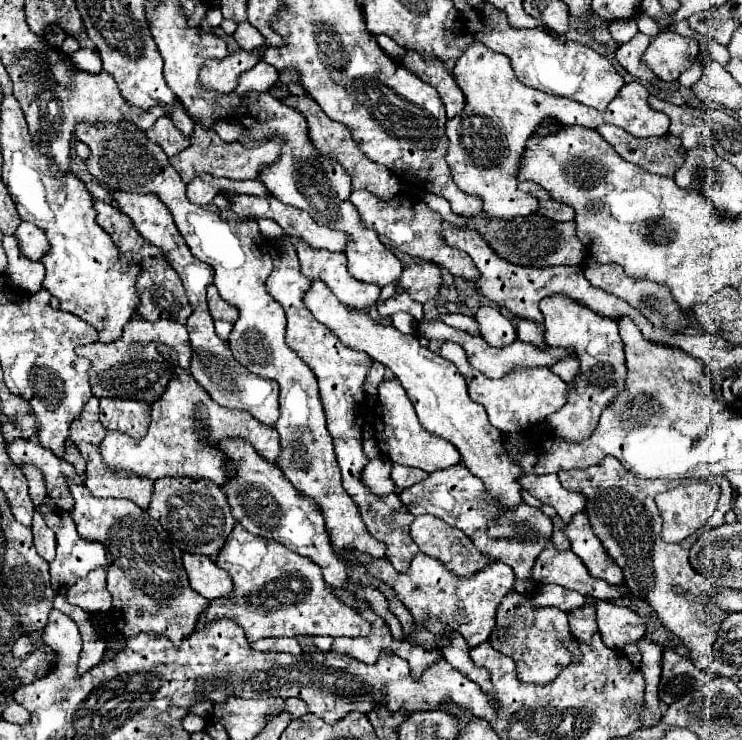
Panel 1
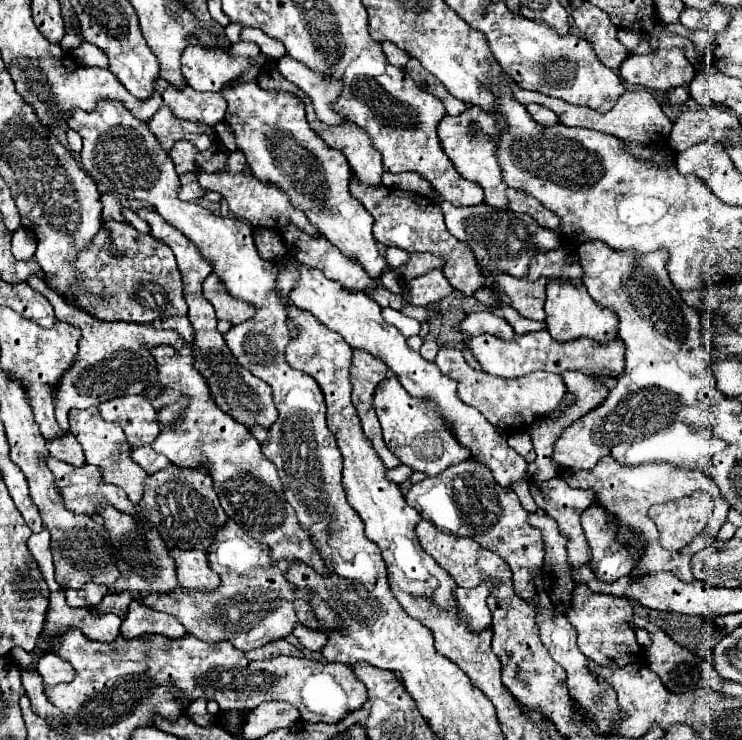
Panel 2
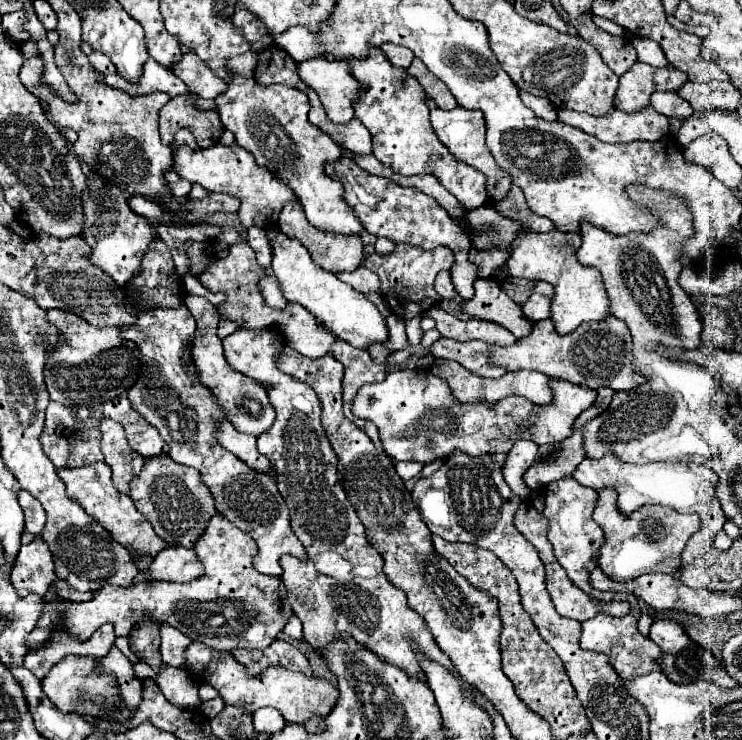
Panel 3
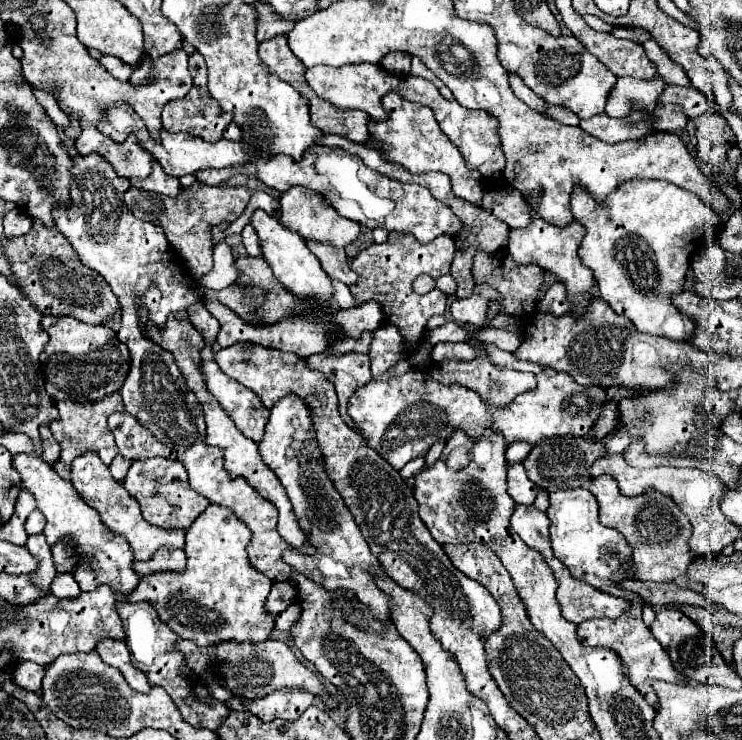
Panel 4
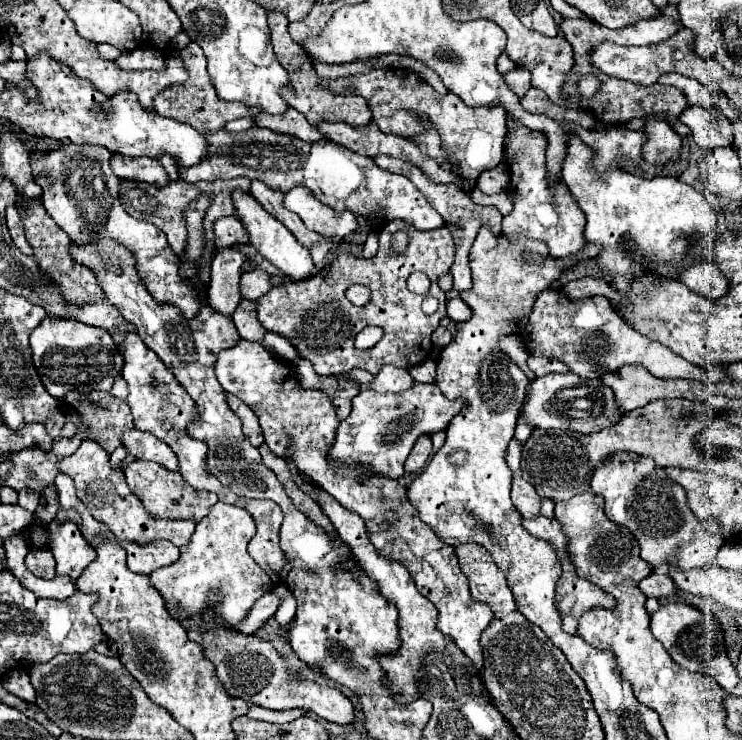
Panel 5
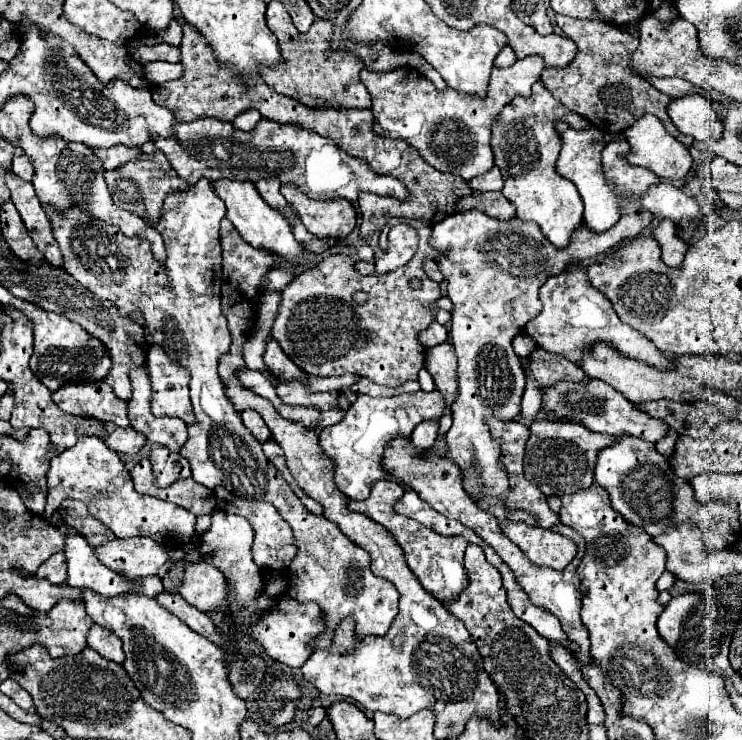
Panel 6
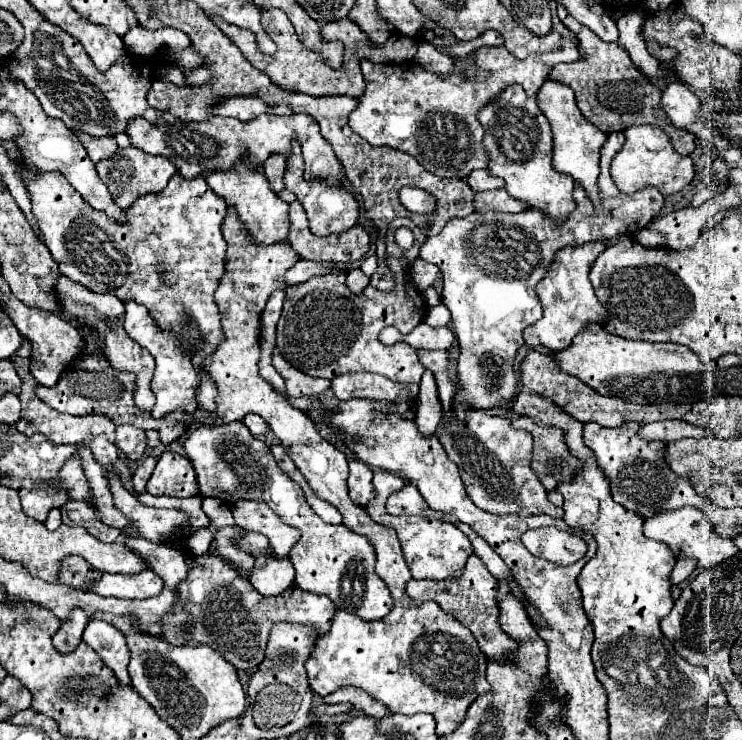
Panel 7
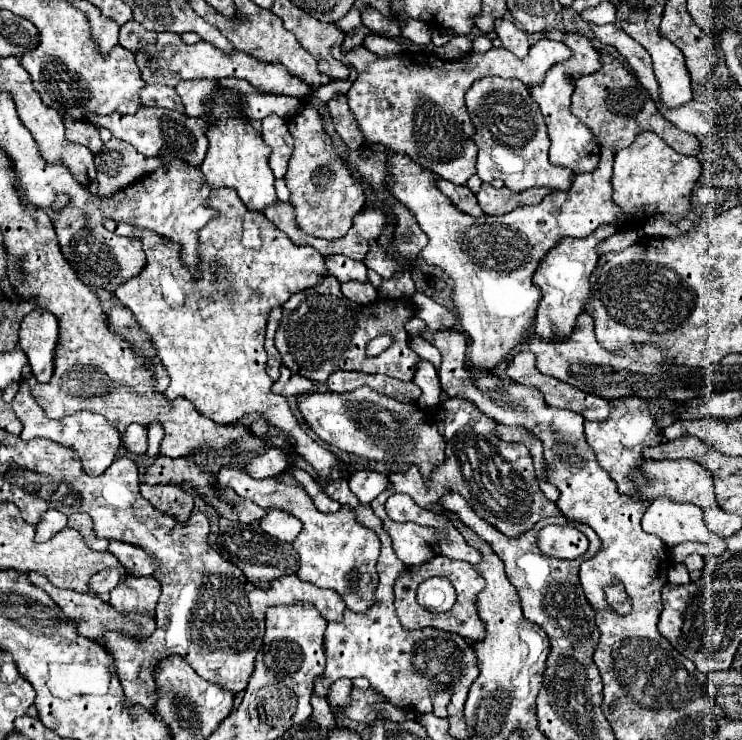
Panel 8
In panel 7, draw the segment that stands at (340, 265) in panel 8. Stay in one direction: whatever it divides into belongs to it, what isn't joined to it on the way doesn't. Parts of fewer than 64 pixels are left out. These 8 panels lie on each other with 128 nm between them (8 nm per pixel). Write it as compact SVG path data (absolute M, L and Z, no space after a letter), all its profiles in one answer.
M298 260L298 264L294 264L292 270L286 272L284 280L288 282L288 286L292 284L300 284L306 282L308 278L316 276L316 274L328 274L334 270L334 264L318 264L318 262L308 262L308 260Z

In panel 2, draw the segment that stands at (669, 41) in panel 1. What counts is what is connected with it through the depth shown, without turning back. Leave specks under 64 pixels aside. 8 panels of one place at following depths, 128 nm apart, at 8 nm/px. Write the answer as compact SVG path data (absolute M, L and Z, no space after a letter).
M658 48L650 54L632 54L620 66L620 76L650 90L670 90L690 84L696 70L682 48Z

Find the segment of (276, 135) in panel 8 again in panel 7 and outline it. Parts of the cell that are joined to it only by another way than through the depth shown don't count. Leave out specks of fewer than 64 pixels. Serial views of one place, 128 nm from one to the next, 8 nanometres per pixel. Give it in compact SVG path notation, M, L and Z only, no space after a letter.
M270 156L270 160L264 164L264 174L270 182L270 188L272 192L280 192L284 188L284 182L282 182L282 176L284 176L284 170L286 170L286 158L284 156Z

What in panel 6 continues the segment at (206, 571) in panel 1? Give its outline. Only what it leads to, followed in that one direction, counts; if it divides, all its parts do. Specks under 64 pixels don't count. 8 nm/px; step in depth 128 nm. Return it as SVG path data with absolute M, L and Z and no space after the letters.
M116 538L94 548L94 552L102 564L130 578L154 576L170 560L168 548L150 538Z

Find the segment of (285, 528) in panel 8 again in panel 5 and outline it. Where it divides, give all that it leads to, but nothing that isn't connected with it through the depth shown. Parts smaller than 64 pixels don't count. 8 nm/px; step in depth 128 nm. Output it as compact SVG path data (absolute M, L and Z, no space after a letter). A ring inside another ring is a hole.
M128 332L124 336L122 346L124 346L124 362L126 362L122 368L122 378L128 382L130 392L126 402L130 404L134 426L138 430L150 432L152 436L166 442L174 450L180 462L180 474L186 480L186 484L190 484L194 490L210 490L218 494L220 500L230 502L230 492L226 490L226 486L220 484L216 476L210 476L210 470L206 468L206 456L208 456L206 444L194 440L188 434L188 426L198 418L194 400L184 392L184 388L178 384L170 368L166 368L166 364L158 360L158 354L146 348L146 344L138 338L136 332ZM234 498L236 506L244 508L250 512L250 516L256 522L256 534L248 544L248 554L256 560L258 566L262 566L272 582L284 584L288 572L290 572L290 562L282 554L278 546L278 530L282 524L282 510L278 504L270 500L250 500L250 498Z

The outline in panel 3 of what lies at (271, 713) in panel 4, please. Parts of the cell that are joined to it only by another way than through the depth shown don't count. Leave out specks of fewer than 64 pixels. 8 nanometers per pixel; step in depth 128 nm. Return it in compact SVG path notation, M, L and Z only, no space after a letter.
M192 642L190 648L186 648L184 660L186 660L184 668L190 674L200 676L200 682L210 684L228 706L242 706L248 712L254 712L262 706L274 706L280 710L280 714L286 718L286 722L304 724L306 720L310 720L314 716L326 718L330 714L330 710L334 710L334 706L338 704L338 696L340 696L338 686L326 678L320 678L314 674L302 676L302 672L290 672L288 668L282 668L278 664L270 666L266 670L266 674L252 678L252 676L248 676L246 668L242 668L242 664L238 664L234 660L234 656L230 652L212 650L202 642Z

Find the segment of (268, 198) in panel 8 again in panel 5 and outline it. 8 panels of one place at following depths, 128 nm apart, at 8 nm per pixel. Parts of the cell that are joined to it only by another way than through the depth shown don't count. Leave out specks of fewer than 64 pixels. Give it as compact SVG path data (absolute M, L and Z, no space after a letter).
M242 190L234 192L234 208L238 212L238 218L242 220L244 228L248 230L250 236L250 244L268 260L272 262L284 276L288 276L294 282L300 280L308 280L310 276L314 276L314 262L310 256L310 250L304 248L296 236L282 224L278 222L272 214L268 214L254 198L252 194L242 194Z

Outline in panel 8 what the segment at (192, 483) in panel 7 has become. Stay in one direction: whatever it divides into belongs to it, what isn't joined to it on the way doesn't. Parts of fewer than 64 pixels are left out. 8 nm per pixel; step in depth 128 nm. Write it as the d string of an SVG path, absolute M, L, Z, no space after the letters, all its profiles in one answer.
M156 484L156 486L140 486L140 494L152 502L158 510L176 516L178 520L188 520L194 508L194 494L176 484Z

